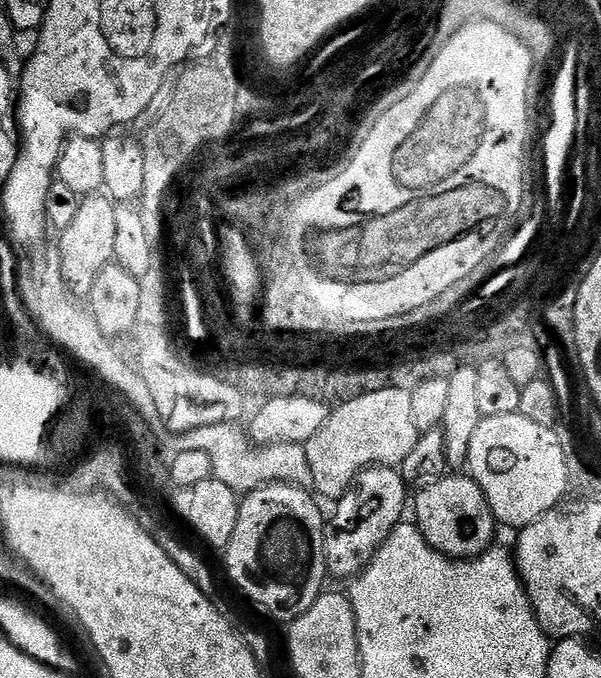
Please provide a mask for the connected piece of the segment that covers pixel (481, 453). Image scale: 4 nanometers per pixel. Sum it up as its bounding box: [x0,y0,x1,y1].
[466,411,570,530]

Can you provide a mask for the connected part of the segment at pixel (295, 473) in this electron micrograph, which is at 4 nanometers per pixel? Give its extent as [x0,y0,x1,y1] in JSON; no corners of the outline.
[183,423,312,494]

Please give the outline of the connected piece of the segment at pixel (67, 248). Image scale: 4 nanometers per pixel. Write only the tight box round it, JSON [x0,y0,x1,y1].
[59,194,118,298]

